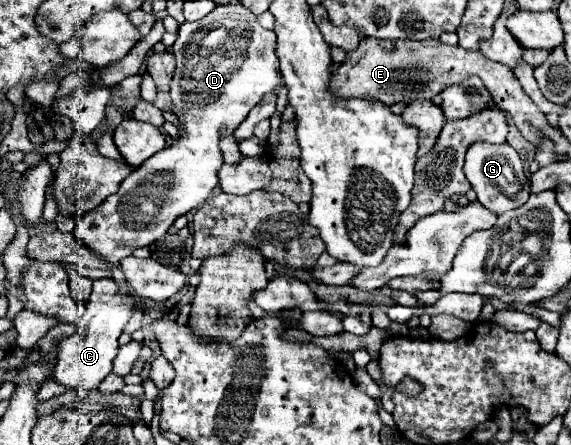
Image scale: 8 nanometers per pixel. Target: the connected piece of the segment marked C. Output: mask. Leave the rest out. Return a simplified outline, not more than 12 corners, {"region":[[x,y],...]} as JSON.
{"region":[[96,280],[78,332],[60,342],[52,378],[96,390],[112,372],[134,292]]}

